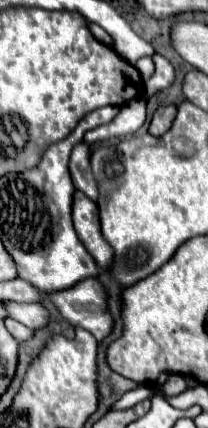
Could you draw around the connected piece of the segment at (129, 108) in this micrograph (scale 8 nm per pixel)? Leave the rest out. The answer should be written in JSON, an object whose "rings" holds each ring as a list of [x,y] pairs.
{"rings":[[[144,99],[130,101],[128,105],[120,107],[120,113],[118,113],[118,117],[112,123],[88,131],[84,135],[84,143],[94,145],[98,141],[108,141],[112,137],[132,135],[144,125],[144,121],[146,121],[146,101]]]}

